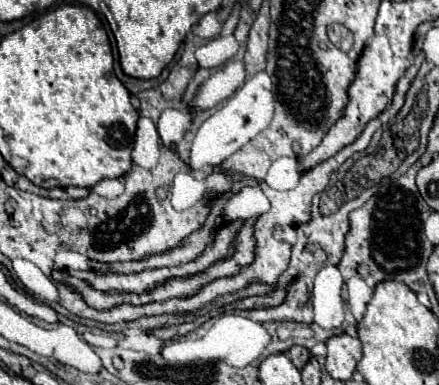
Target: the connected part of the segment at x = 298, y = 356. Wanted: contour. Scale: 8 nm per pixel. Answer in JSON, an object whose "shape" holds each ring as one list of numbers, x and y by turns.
{"shape":[[292,347,292,349,288,349,288,357,292,359,292,363,294,363,294,367,296,369,302,369,304,365,306,365,306,361,308,361,308,357,310,357,310,351,308,349,304,349,304,347]]}

